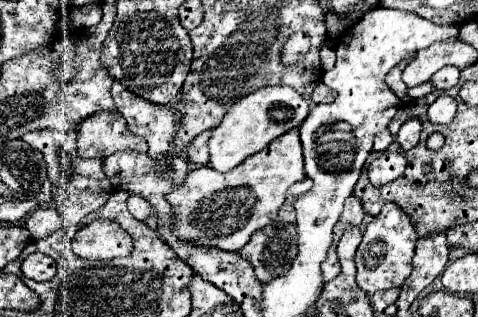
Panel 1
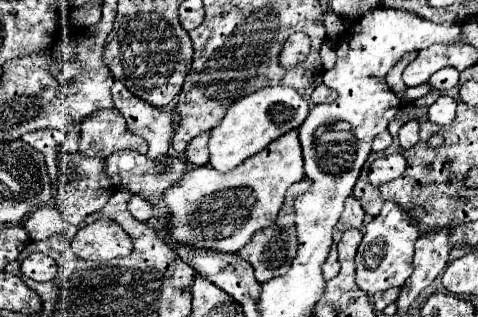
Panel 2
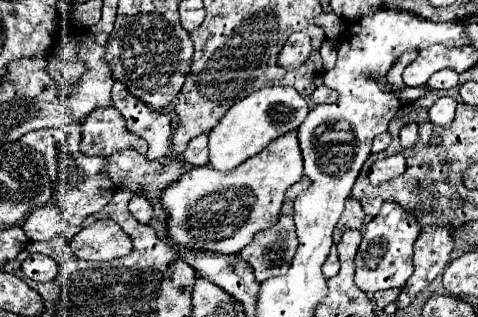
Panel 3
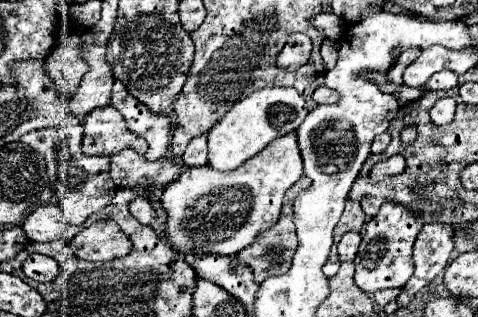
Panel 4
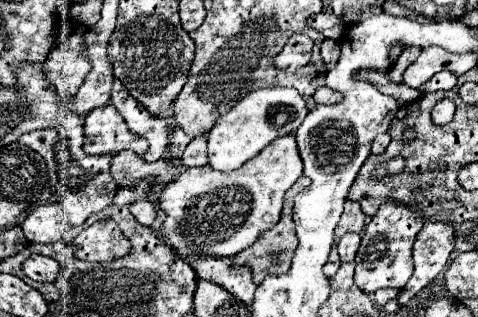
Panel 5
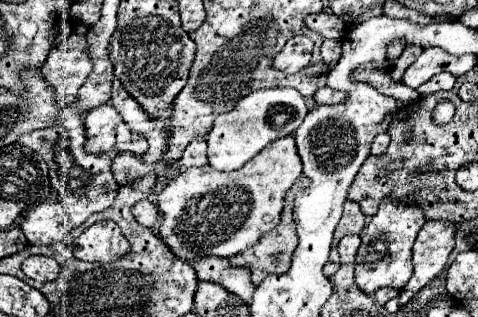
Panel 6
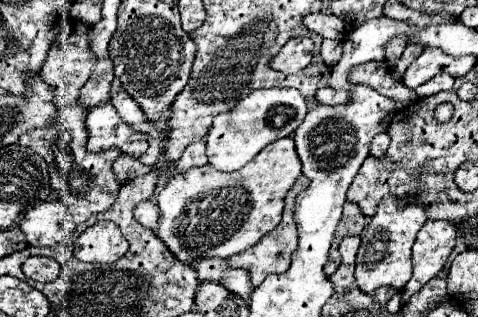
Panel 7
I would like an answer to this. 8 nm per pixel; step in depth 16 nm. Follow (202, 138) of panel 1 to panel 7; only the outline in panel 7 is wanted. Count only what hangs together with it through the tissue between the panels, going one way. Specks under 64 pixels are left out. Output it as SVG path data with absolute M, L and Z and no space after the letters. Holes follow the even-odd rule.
M198 140L198 142L188 144L188 148L182 154L182 158L176 160L174 164L170 164L168 170L176 176L180 172L186 172L188 168L204 166L204 164L208 164L208 158L206 158L206 152L204 152L204 140Z

